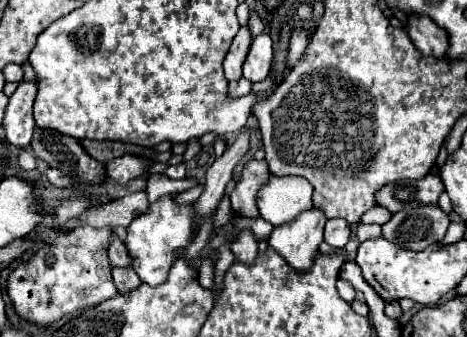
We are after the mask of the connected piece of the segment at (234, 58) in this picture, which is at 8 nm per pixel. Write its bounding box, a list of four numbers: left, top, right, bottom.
[223,26,253,80]

